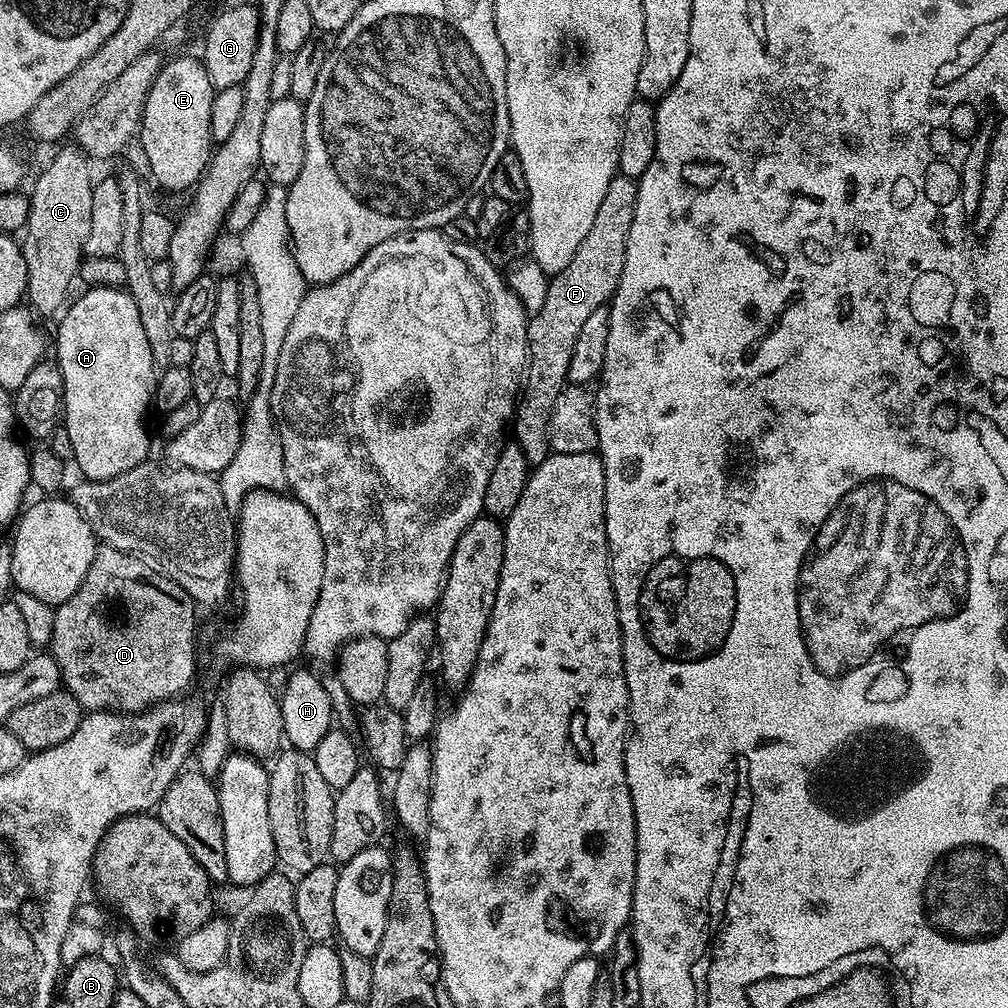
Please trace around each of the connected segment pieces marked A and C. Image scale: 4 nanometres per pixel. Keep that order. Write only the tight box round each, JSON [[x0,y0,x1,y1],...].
[[55,287,156,480],[21,145,93,314]]

